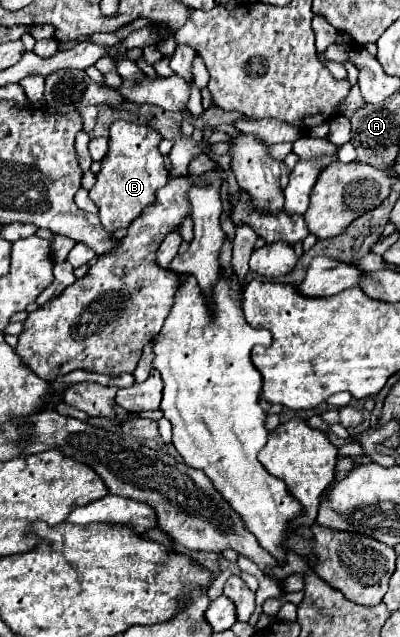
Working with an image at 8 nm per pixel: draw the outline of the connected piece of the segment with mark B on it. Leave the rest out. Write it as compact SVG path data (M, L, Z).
M116 120L110 126L110 150L108 156L100 162L102 168L96 176L94 188L90 190L90 198L98 206L98 216L104 230L114 232L128 228L146 206L156 202L156 192L170 180L162 154L158 152L160 140L162 136L148 126L130 124L124 120Z

